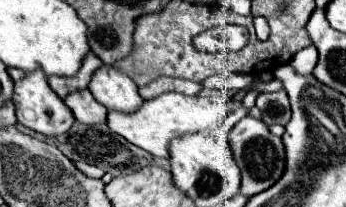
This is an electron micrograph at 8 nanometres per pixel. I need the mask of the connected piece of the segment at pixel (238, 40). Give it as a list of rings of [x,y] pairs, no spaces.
[[[219,25],[211,27],[199,37],[195,37],[193,45],[205,53],[219,53],[219,51],[239,51],[249,41],[249,31],[239,25]]]

